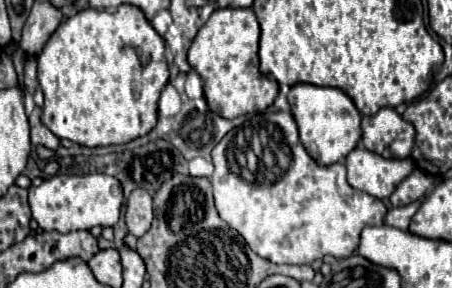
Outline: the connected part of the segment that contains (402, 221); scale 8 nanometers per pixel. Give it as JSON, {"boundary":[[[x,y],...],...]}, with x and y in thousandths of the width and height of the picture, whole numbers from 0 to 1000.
{"boundary":[[[923,694],[923,701],[914,701],[914,708],[905,708],[905,715],[865,722],[865,736],[856,736],[856,750],[852,750],[852,778],[874,785],[874,792],[883,792],[883,799],[900,799],[900,785],[905,785],[914,743],[927,729],[927,715],[931,715],[931,701]]]}

